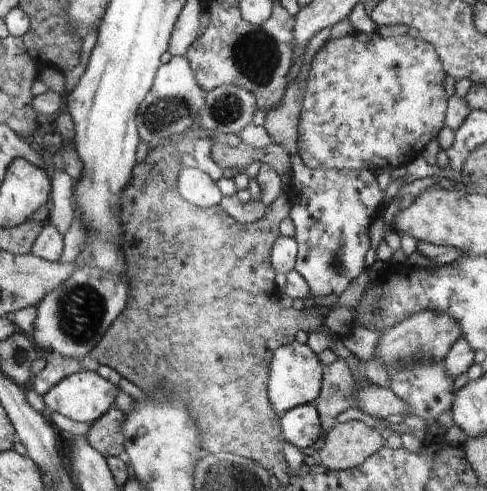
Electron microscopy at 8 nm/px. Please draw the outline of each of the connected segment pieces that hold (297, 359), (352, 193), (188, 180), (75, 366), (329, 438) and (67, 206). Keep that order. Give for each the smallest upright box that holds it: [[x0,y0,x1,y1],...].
[[267,340,324,417],[289,152,384,298],[177,167,223,208],[32,351,84,396],[318,420,382,471],[47,168,76,235]]

